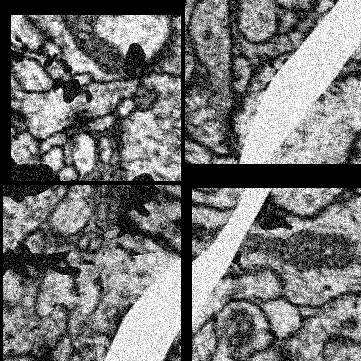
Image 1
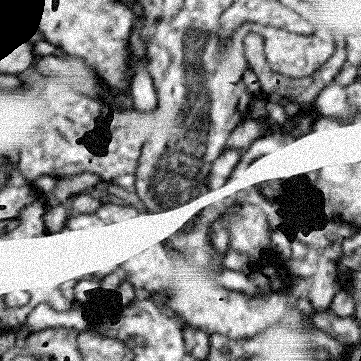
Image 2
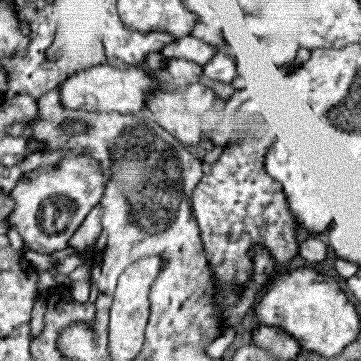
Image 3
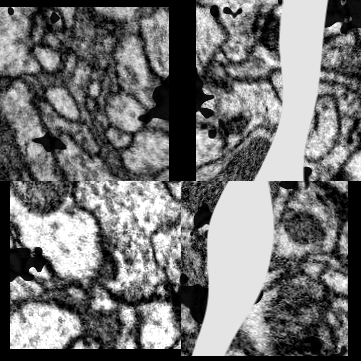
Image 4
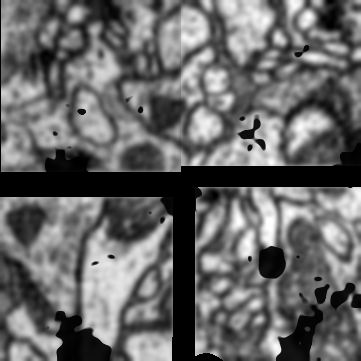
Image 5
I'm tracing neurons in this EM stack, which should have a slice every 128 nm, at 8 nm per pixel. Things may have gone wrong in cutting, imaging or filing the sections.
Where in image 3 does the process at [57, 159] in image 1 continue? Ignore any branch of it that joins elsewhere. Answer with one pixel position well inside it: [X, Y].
[221, 69]

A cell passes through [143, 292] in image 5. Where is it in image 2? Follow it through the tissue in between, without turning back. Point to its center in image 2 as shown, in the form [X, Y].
[49, 66]

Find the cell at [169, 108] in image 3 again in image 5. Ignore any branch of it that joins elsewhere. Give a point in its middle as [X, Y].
[207, 127]

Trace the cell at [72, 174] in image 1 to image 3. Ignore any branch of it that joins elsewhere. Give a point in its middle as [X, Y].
[183, 71]

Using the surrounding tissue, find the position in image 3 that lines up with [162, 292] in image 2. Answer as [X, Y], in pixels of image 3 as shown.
[139, 85]

